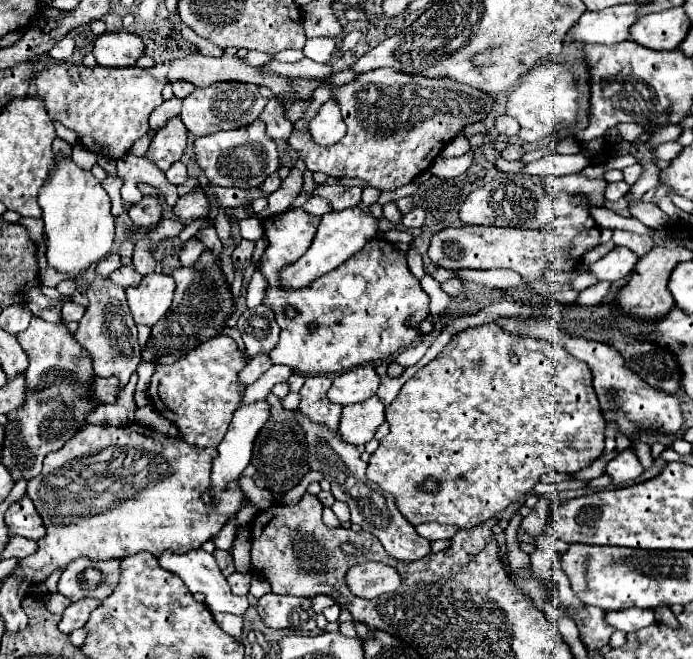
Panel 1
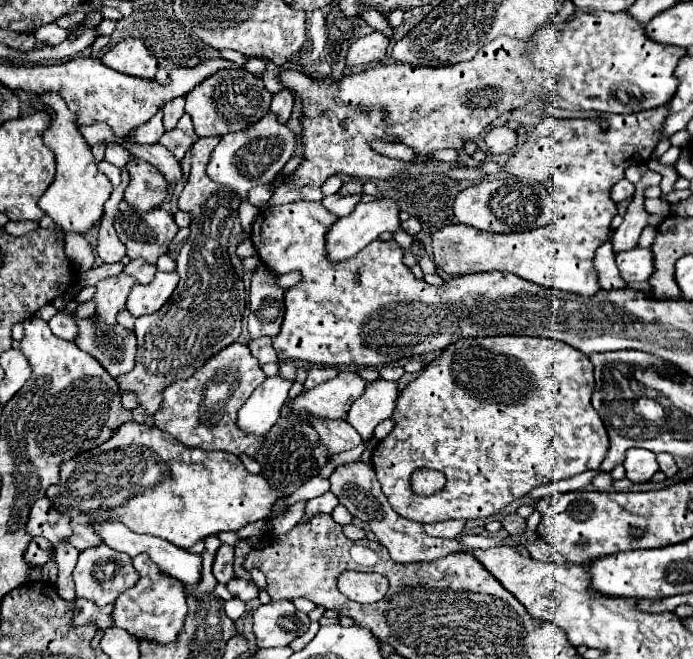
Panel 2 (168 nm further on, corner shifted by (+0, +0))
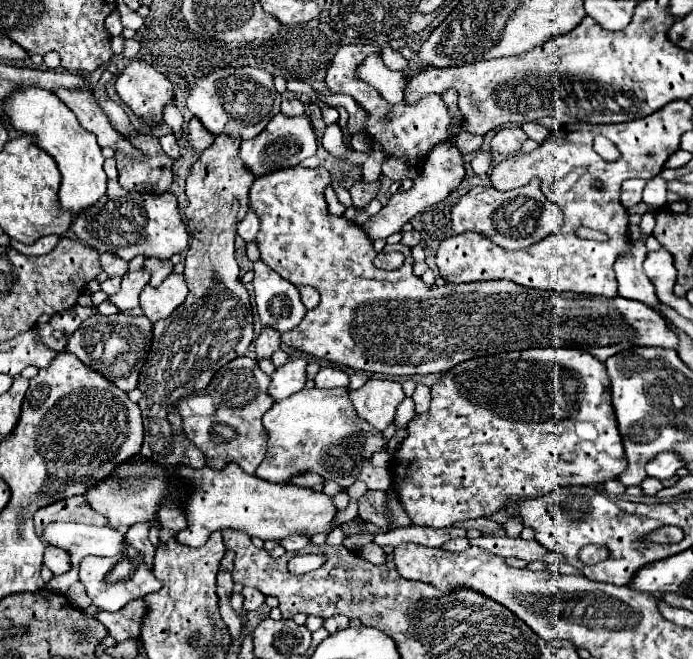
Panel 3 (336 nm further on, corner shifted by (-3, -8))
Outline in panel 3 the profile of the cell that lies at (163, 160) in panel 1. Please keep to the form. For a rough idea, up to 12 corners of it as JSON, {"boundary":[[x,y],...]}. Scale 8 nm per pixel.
{"boundary":[[197,117],[189,121],[187,143],[193,151],[205,151],[213,135]]}

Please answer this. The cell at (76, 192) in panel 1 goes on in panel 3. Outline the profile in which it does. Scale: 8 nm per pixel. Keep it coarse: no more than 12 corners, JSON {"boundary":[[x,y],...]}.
{"boundary":[[53,91],[5,101],[61,171],[61,209],[77,217],[107,195],[95,135]]}

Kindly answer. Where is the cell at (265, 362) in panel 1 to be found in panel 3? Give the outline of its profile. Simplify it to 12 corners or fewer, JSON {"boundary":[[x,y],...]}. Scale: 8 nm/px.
{"boundary":[[263,329],[253,341],[255,359],[271,359],[279,349],[279,333]]}

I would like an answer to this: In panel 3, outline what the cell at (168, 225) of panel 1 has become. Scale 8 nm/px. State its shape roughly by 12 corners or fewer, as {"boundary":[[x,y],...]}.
{"boundary":[[171,193],[107,195],[73,231],[99,253],[167,261],[189,239]]}

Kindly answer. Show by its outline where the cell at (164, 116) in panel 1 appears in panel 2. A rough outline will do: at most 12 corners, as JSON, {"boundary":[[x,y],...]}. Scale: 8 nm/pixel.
{"boundary":[[128,171],[106,201],[98,227],[96,255],[104,263],[118,263],[126,247],[112,227],[118,203],[128,185]]}

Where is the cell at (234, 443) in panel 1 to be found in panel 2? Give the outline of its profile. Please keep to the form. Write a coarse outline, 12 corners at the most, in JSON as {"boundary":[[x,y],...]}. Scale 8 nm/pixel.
{"boundary":[[266,377],[238,411],[244,433],[266,435],[292,381]]}

